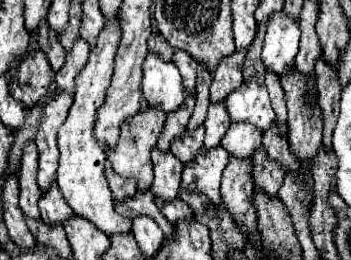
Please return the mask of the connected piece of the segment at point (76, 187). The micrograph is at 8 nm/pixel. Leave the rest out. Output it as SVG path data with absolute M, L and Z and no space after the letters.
M118 20L106 22L104 30L98 36L96 46L90 52L86 68L78 74L76 80L76 92L74 92L74 104L68 112L66 124L62 124L58 132L58 148L60 148L60 166L58 166L58 186L62 190L62 196L66 198L68 206L74 210L76 216L82 216L90 220L100 232L104 234L132 234L132 220L120 216L114 210L114 200L104 176L104 162L106 152L100 148L100 144L94 140L94 116L100 108L106 88L110 86L112 68L114 68L114 54L118 48L120 32L118 32Z

